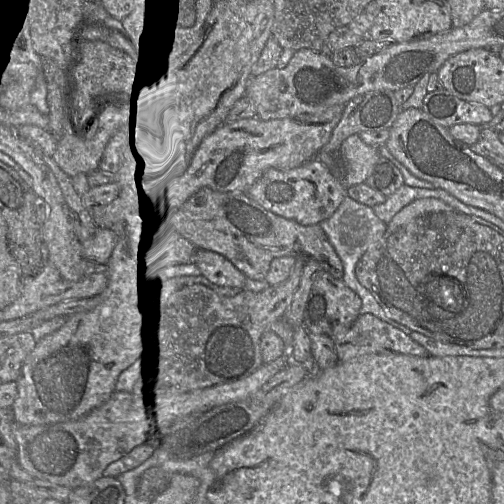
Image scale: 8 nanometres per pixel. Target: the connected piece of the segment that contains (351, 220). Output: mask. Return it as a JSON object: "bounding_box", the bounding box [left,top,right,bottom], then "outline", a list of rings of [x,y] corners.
{"bounding_box":[319,195,401,324],"outline":[[[346,195],[332,216],[321,221],[319,225],[326,233],[330,243],[342,261],[344,268],[343,282],[352,289],[362,301],[360,314],[370,313],[389,324],[391,323],[388,322],[388,319],[397,324],[401,324],[387,316],[373,294],[358,281],[355,274],[356,264],[362,255],[370,247],[374,247],[375,244],[386,235],[387,224],[375,215],[372,207],[359,203]]]}

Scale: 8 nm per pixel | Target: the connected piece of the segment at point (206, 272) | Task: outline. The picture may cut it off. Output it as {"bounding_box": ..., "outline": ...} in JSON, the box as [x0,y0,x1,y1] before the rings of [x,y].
{"bounding_box":[194,251,246,290],"outline":[[[197,251],[194,265],[211,283],[220,287],[242,290],[246,276],[222,255],[211,251]]]}

